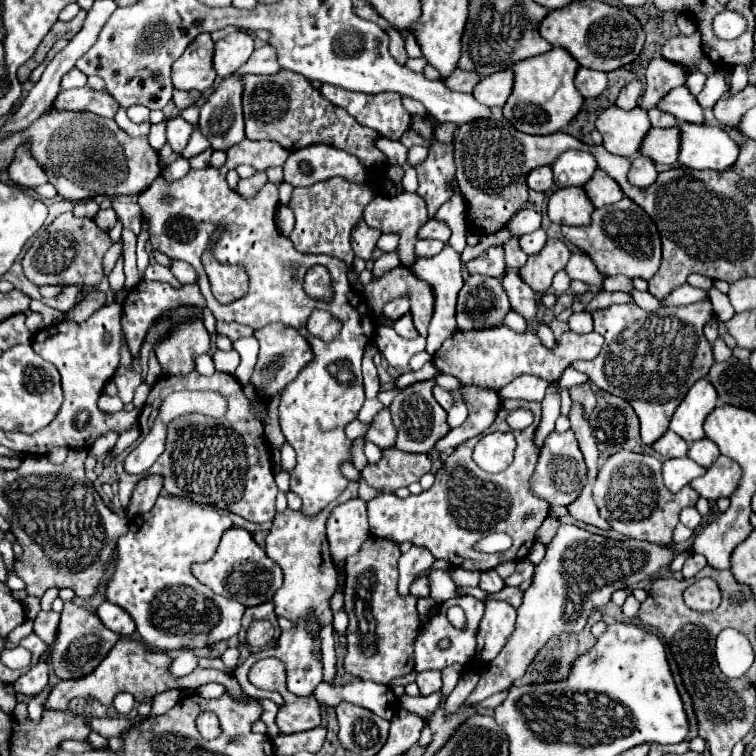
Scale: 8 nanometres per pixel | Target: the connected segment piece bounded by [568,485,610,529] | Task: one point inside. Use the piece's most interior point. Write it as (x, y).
(584, 509)

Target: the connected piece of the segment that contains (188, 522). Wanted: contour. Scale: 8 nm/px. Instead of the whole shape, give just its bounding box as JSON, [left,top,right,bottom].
[104,495,246,651]

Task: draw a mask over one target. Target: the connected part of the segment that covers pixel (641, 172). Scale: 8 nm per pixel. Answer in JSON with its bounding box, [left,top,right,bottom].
[628,155,658,189]

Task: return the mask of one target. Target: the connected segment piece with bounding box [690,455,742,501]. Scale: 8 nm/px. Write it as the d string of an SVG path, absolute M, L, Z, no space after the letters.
M720 455L716 463L712 463L712 467L708 467L702 477L696 477L690 483L690 487L708 501L716 501L720 497L730 497L730 493L736 489L740 481L740 475L742 475L740 465Z

